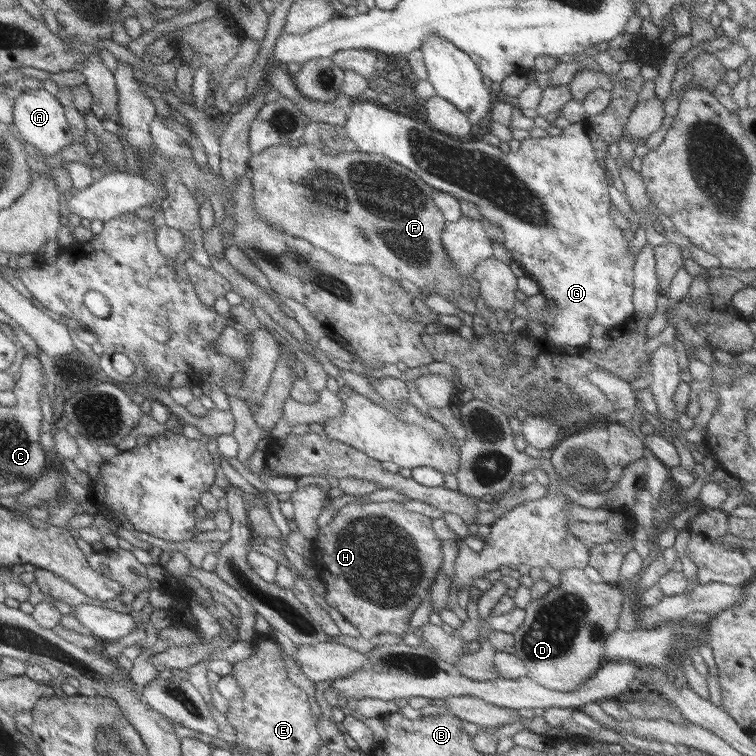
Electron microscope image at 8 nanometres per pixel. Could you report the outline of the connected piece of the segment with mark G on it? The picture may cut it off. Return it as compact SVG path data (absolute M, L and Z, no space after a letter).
M354 100L346 114L346 124L342 127L360 153L380 154L408 168L433 189L476 204L484 220L502 228L502 244L512 253L513 260L524 266L529 277L539 286L539 292L546 298L549 308L555 312L554 320L546 327L545 334L554 346L585 348L591 336L588 318L593 317L595 324L609 330L633 316L636 255L630 254L629 239L624 238L622 230L610 216L610 205L613 204L608 194L608 180L605 170L595 158L584 121L568 124L560 135L526 137L521 140L516 153L504 154L499 147L482 140L442 134L424 124L423 120L391 112L377 102Z

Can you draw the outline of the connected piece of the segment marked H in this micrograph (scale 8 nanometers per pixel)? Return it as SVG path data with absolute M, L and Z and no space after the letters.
M396 501L387 502L368 502L368 504L362 503L351 503L344 508L340 508L337 515L332 518L330 524L322 526L320 528L320 535L314 540L317 552L319 554L319 566L317 567L320 580L326 586L326 602L332 607L336 608L354 628L358 629L358 633L363 638L372 638L376 633L383 634L388 632L389 634L405 634L408 630L408 623L410 623L410 618L414 615L414 608L422 602L422 598L428 596L435 579L437 578L441 565L443 562L443 542L432 528L432 519L423 516L422 514L416 514L409 512L407 508L402 506L401 503Z

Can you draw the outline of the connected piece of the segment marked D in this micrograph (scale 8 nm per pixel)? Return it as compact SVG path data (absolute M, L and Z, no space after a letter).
M572 568L560 572L560 584L544 597L530 601L524 623L513 633L514 655L524 662L526 676L540 686L550 690L572 691L578 689L600 668L603 662L603 645L613 630L617 629L617 620L624 602L623 592L617 585L591 582L583 570Z

